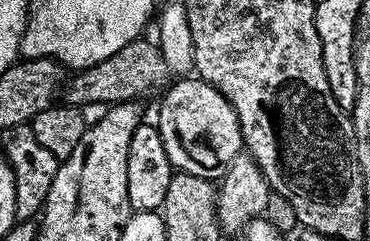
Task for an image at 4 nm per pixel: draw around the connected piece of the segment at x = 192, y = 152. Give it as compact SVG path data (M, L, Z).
M199 78L177 80L180 81L171 83L159 97L160 113L154 117L155 126L162 134L162 146L166 146L166 158L170 158L176 172L219 181L244 148L238 114L213 84Z

